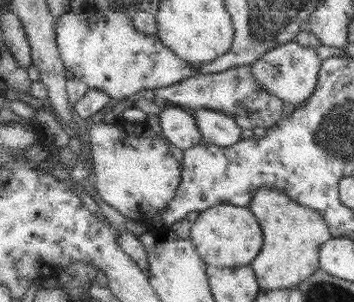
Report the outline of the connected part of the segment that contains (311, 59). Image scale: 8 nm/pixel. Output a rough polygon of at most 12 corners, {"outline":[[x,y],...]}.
{"outline":[[293,41],[252,64],[286,104],[303,107],[319,86],[318,49]]}

